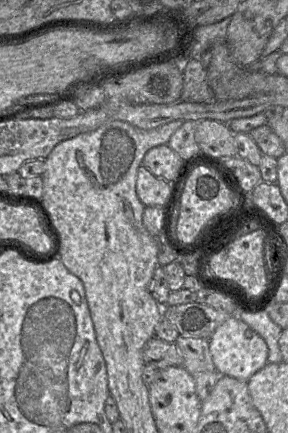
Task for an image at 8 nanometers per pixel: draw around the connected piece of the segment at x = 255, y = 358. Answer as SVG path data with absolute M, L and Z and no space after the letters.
M237 314L231 315L209 338L213 364L220 375L227 375L247 382L249 378L268 363L268 346L265 340Z

